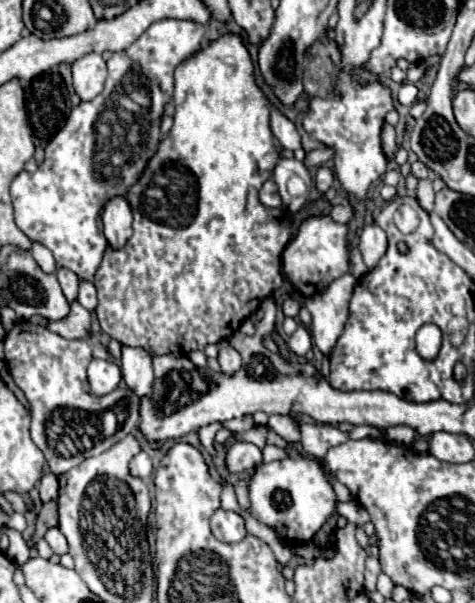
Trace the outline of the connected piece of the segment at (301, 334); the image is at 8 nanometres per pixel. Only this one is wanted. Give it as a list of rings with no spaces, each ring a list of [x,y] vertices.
[[[298,326],[298,330],[290,336],[288,340],[288,348],[296,354],[296,356],[304,356],[310,348],[312,348],[312,340],[310,340],[310,334],[304,326]]]

